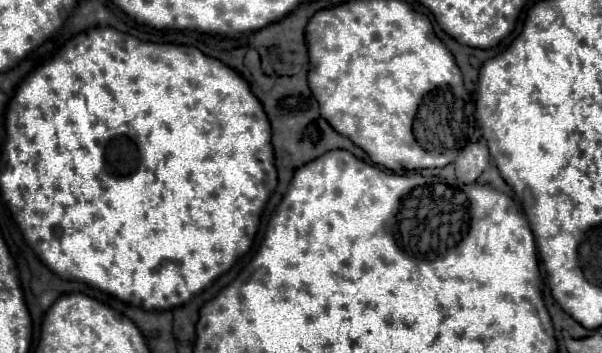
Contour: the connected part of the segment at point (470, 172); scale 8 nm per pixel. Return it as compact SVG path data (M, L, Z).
M478 140L474 144L468 144L456 158L456 178L464 184L472 184L478 180L478 176L484 172L484 168L490 164L488 146L484 140Z

